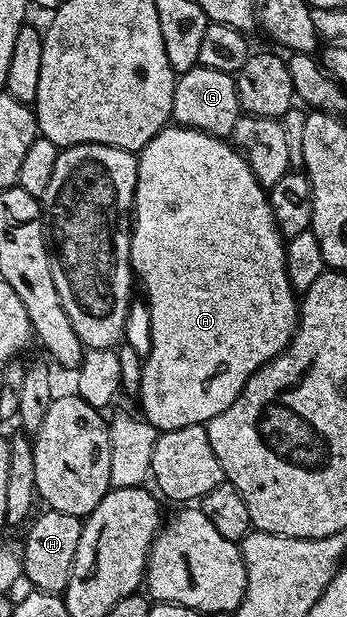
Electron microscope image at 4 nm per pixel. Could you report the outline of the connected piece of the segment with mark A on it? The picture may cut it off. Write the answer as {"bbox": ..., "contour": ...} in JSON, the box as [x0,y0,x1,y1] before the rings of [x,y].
{"bbox":[130,123,299,429],"contour":[[[177,123],[167,124],[137,154],[138,182],[134,192],[134,208],[132,210],[132,232],[130,234],[130,267],[142,280],[146,288],[151,313],[151,351],[142,362],[142,382],[137,396],[142,397],[141,416],[152,423],[155,429],[179,429],[189,425],[205,425],[206,422],[220,415],[240,395],[248,379],[260,368],[267,365],[273,357],[279,357],[289,345],[298,329],[299,298],[290,286],[286,270],[286,241],[278,229],[276,219],[272,215],[272,207],[267,190],[252,175],[252,167],[248,167],[245,157],[234,148],[229,140],[213,137],[199,129],[188,129]]]}

